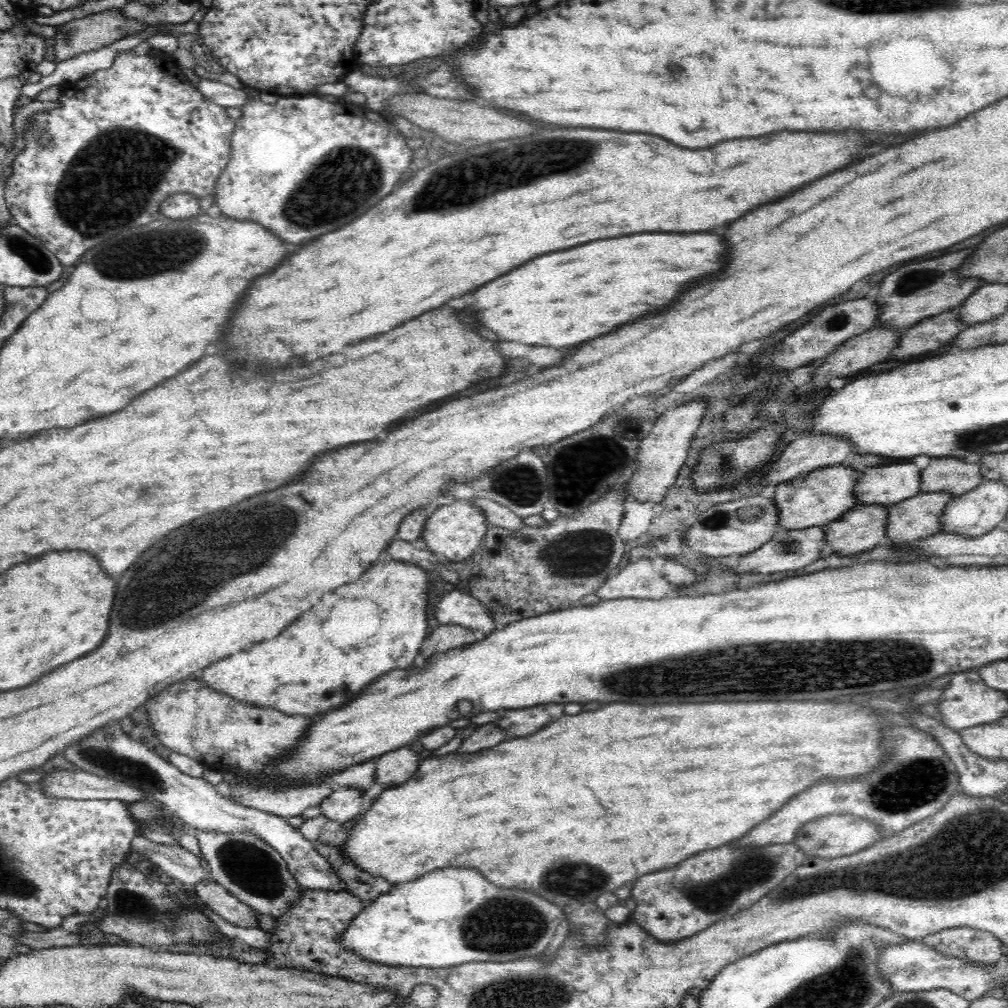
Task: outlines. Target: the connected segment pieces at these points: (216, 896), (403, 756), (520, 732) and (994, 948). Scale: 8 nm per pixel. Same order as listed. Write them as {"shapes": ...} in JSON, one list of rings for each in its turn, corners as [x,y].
{"shapes":[[[[200,881],[196,884],[196,893],[212,912],[239,927],[260,928],[253,913],[253,908],[240,902],[229,890],[220,883]]],[[[400,748],[396,752],[382,754],[380,760],[376,760],[375,782],[380,784],[383,790],[390,786],[404,784],[412,774],[418,770],[420,758],[416,752],[408,748]]],[[[544,704],[544,706],[532,706],[524,710],[508,710],[496,726],[506,732],[506,740],[520,738],[534,734],[542,726],[550,724],[552,720],[564,716],[564,706],[560,704]]],[[[954,927],[920,938],[920,941],[936,949],[936,952],[960,958],[967,962],[984,963],[994,968],[1003,958],[1002,941],[985,930],[970,927]]]]}

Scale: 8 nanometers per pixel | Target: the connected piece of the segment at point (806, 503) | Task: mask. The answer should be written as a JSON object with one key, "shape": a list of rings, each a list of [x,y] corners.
{"shape":[[[847,463],[824,466],[805,475],[776,485],[772,497],[778,509],[780,529],[802,530],[812,527],[823,528],[830,522],[839,520],[845,513],[860,505],[856,499],[856,483],[860,480],[860,472],[855,471]]]}

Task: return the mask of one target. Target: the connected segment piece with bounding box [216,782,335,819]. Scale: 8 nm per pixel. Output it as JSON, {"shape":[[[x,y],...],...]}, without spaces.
{"shape":[[[225,782],[216,787],[220,796],[286,819],[290,816],[301,815],[306,808],[318,806],[335,788],[329,782],[309,784],[298,788],[288,787],[277,791],[264,789],[264,787],[257,789],[248,785],[231,786]]]}

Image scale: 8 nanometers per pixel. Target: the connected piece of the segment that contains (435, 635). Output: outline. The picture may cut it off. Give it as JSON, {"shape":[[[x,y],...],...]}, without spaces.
{"shape":[[[440,625],[427,637],[428,648],[422,652],[424,658],[436,652],[446,652],[448,649],[460,648],[476,641],[474,631],[460,625]]]}

